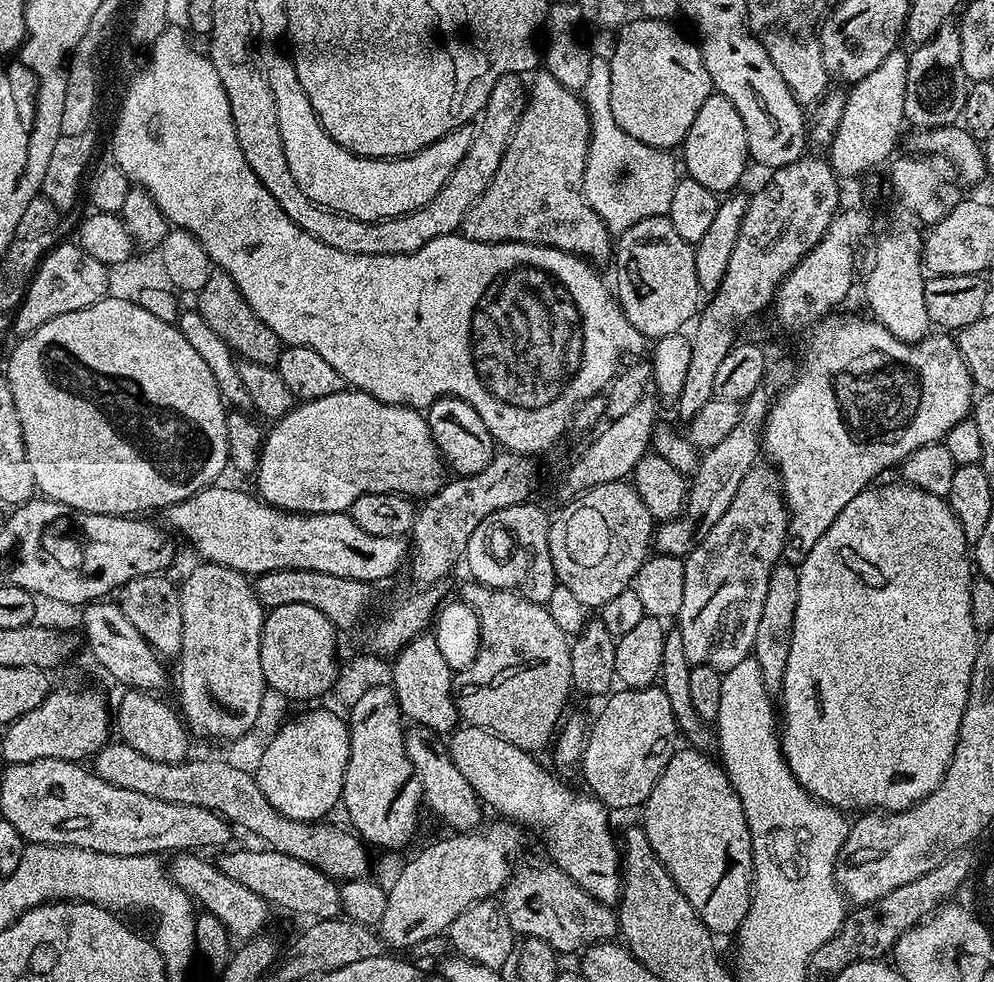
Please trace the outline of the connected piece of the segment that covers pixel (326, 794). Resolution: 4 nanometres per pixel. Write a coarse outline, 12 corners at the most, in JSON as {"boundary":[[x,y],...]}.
{"boundary":[[316,708],[284,724],[254,775],[291,820],[341,803],[348,721]]}

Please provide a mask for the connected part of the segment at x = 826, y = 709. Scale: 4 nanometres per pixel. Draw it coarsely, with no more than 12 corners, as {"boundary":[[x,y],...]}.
{"boundary":[[877,483],[798,565],[782,747],[905,812],[978,633],[943,496]]}

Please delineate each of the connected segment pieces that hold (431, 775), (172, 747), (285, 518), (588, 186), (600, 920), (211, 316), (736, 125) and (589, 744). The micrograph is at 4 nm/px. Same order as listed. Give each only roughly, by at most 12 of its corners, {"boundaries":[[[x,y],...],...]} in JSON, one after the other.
{"boundaries":[[[404,733],[423,803],[457,833],[479,829],[482,801],[445,741]],[[123,693],[119,739],[154,762],[183,764],[190,733],[159,695]],[[209,486],[163,509],[201,561],[249,578],[388,580],[401,537]],[[608,56],[582,89],[592,123],[584,197],[609,232],[666,216],[671,151],[610,110]],[[551,862],[502,893],[520,938],[557,954],[611,941],[618,916]],[[213,270],[195,311],[240,360],[275,365],[278,334],[230,274]],[[726,97],[702,102],[682,145],[694,182],[728,194],[750,164]],[[659,686],[621,687],[587,729],[587,791],[639,809],[677,751]]]}

